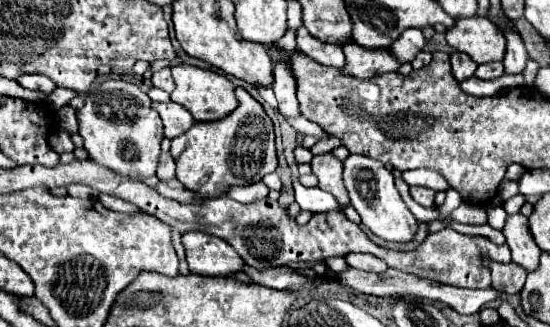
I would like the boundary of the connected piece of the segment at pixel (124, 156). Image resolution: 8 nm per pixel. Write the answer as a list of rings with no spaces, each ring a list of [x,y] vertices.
[[[124,79],[104,81],[84,97],[84,105],[76,111],[78,133],[84,139],[84,149],[90,159],[126,177],[152,177],[158,167],[160,141],[164,139],[164,125],[154,111],[152,101],[138,85]]]

